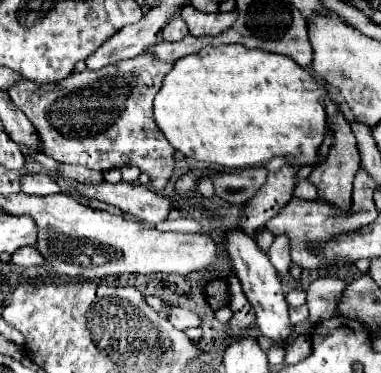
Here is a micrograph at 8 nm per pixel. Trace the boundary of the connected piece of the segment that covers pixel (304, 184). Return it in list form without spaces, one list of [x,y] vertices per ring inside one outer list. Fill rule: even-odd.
[[[304,179],[304,181],[300,181],[300,183],[296,185],[296,189],[294,189],[294,197],[312,201],[312,199],[316,199],[316,189],[312,187],[312,183],[308,183],[308,179]]]

